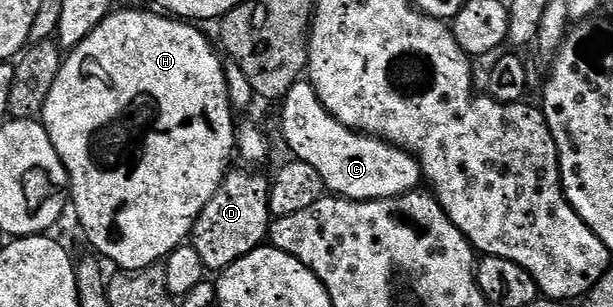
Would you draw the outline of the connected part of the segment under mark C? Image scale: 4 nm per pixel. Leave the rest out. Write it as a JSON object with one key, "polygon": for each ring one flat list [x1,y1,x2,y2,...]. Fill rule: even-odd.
{"polygon":[[308,80,297,82,287,92,287,96,280,103,281,106,281,134,289,145,289,150,298,162,311,164,319,176,323,176,323,184,330,195,339,198,350,198,356,202,367,200,381,200,409,194,412,190,422,185,423,175,417,158,401,146,395,146,392,142,385,142,381,138,375,138,371,134,362,134,359,130,347,128,339,120,327,112,315,92,315,88]]}

